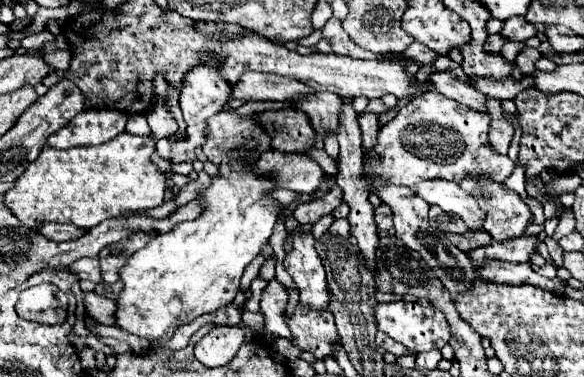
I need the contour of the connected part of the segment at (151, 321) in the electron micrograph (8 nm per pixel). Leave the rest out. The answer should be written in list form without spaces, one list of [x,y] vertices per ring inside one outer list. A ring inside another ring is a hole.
[[[220,165],[220,175],[212,177],[210,189],[200,193],[200,199],[206,205],[204,213],[194,221],[176,225],[176,229],[172,229],[170,233],[152,237],[152,241],[144,249],[134,253],[118,271],[124,287],[116,297],[116,327],[148,341],[166,341],[180,325],[186,325],[204,313],[214,313],[224,305],[230,305],[240,291],[240,279],[246,265],[260,253],[260,249],[272,235],[280,205],[264,193],[276,187],[276,181],[256,175],[252,167],[236,173],[230,165]]]

